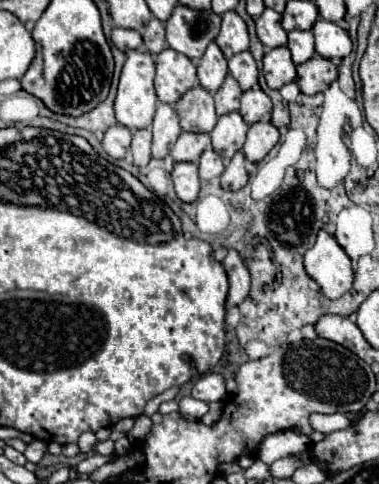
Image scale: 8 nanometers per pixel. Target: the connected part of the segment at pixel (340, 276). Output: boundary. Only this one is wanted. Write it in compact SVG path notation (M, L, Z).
M320 230L316 244L304 254L304 268L330 300L344 296L352 288L354 272L350 258L334 236Z

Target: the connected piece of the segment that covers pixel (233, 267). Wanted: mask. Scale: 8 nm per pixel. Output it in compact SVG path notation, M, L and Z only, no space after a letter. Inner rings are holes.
M228 250L228 256L224 258L224 270L228 274L230 290L228 290L228 306L240 304L250 290L250 272L242 260L242 256L236 250Z

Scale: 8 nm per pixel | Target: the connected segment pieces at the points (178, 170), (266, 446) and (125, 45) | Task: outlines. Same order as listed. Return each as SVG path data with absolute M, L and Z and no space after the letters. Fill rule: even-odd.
M182 162L182 164L174 164L172 170L172 182L176 188L176 194L182 202L194 202L198 198L198 190L200 190L200 178L198 178L198 164L190 164L190 162Z
M282 430L266 436L256 450L256 458L262 460L264 464L272 464L274 460L300 454L308 450L310 438L306 434L296 434L294 430Z
M114 28L112 30L112 42L116 44L116 48L126 52L126 50L140 48L142 46L142 36L134 30L128 30L128 28Z

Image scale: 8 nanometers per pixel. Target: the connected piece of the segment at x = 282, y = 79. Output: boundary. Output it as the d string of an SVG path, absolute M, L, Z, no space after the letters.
M280 46L272 48L264 56L264 66L262 66L264 78L270 88L280 90L284 84L290 84L296 80L296 64L292 62L290 50Z

